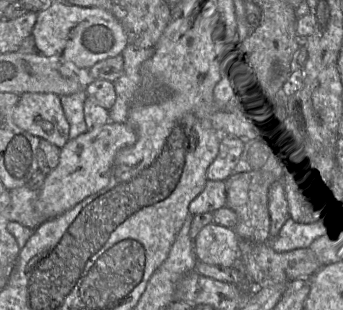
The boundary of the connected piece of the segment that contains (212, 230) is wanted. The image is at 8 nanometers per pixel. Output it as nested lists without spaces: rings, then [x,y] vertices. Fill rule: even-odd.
[[[213,222],[206,225],[193,241],[196,261],[225,268],[239,266],[239,239],[234,229]]]

